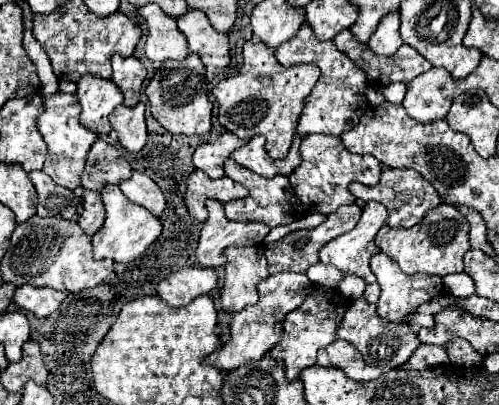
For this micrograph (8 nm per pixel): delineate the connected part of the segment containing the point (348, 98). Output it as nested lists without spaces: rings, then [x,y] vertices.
[[[302,25],[296,37],[292,37],[290,41],[282,43],[276,49],[276,59],[284,67],[294,67],[300,63],[314,63],[322,71],[320,81],[310,93],[312,107],[304,107],[296,125],[296,135],[308,135],[308,133],[340,135],[344,131],[350,131],[352,125],[356,125],[360,117],[364,115],[364,111],[368,109],[368,101],[366,97],[362,97],[362,93],[368,89],[366,71],[362,71],[362,67],[352,65],[352,61],[342,51],[338,51],[332,41],[318,41],[308,25]]]

